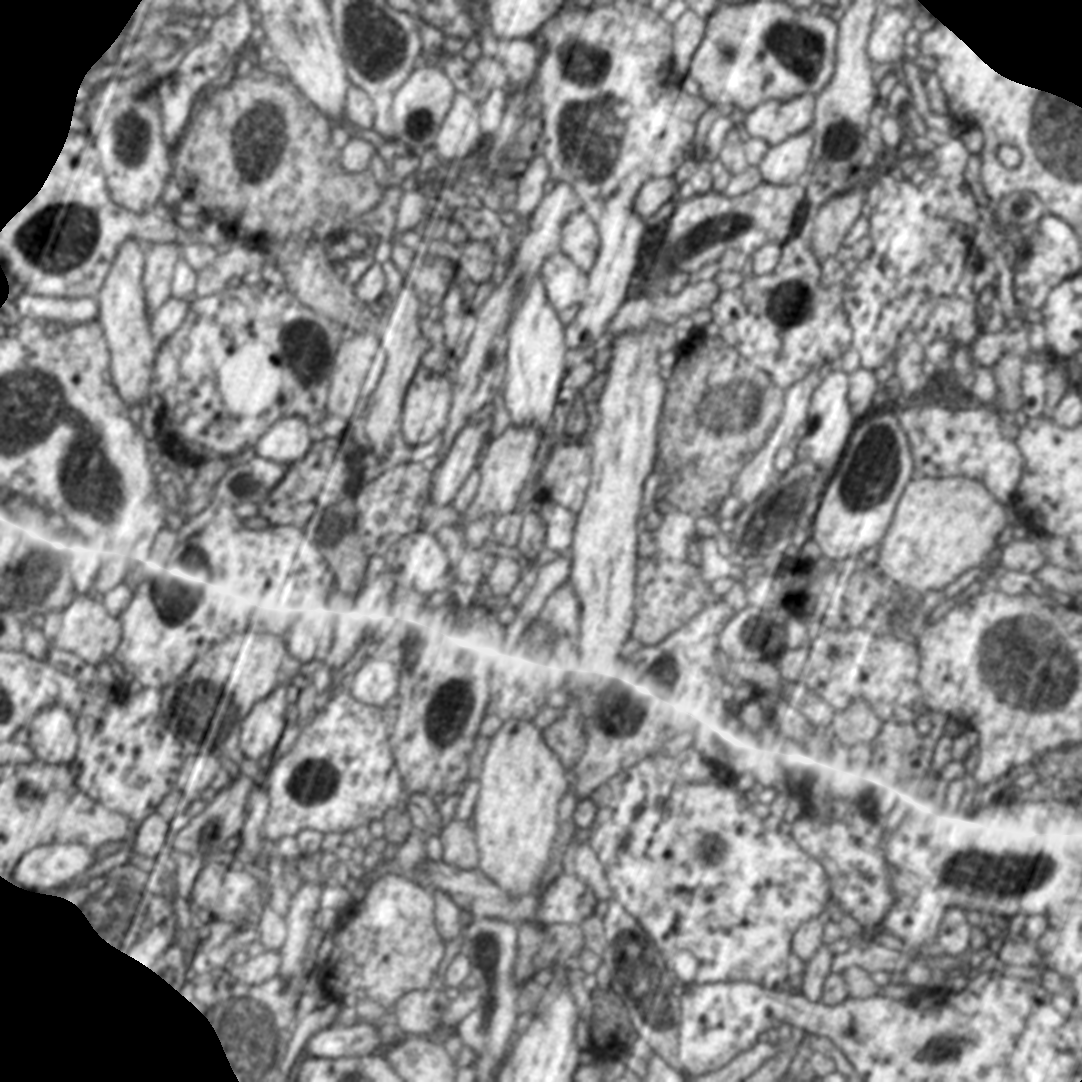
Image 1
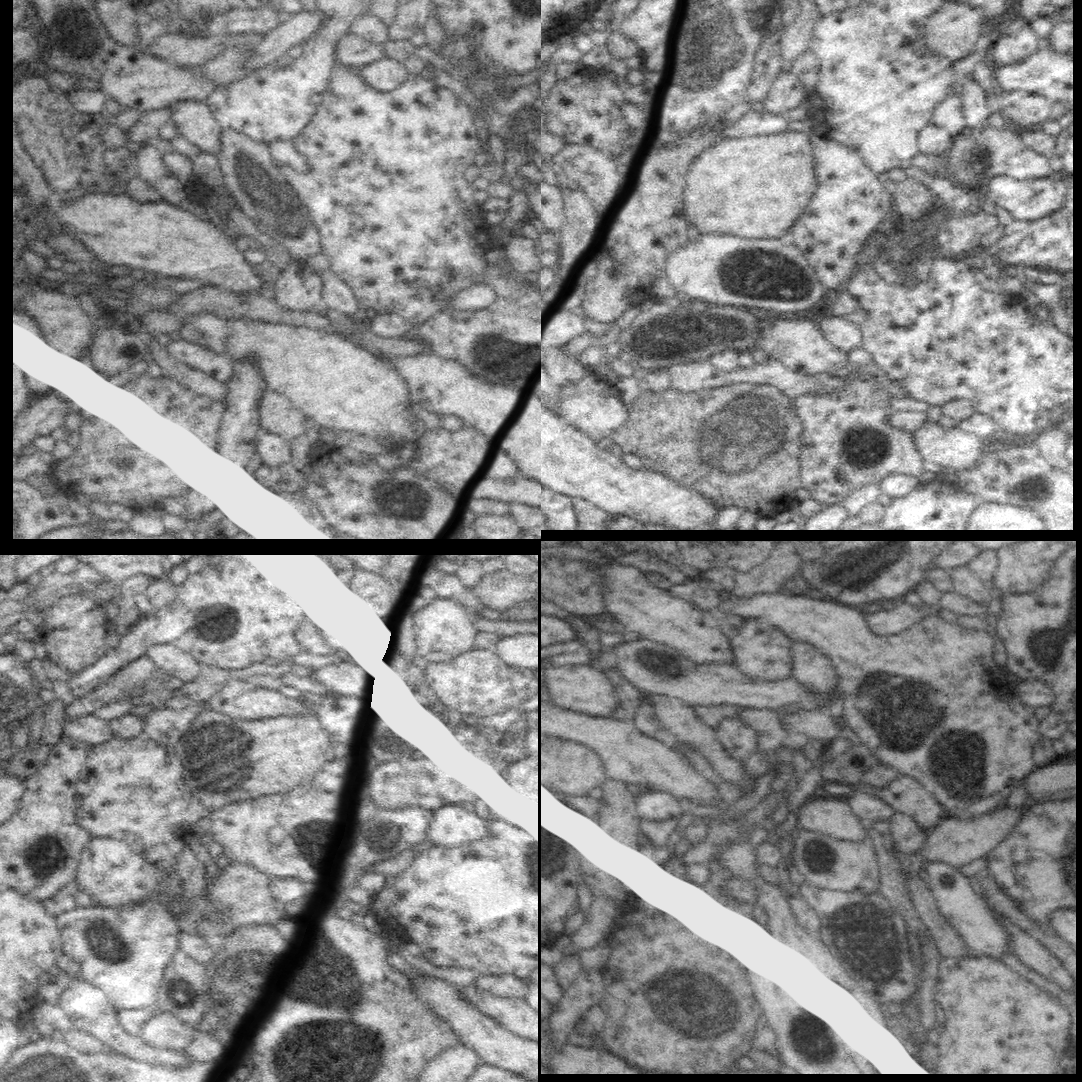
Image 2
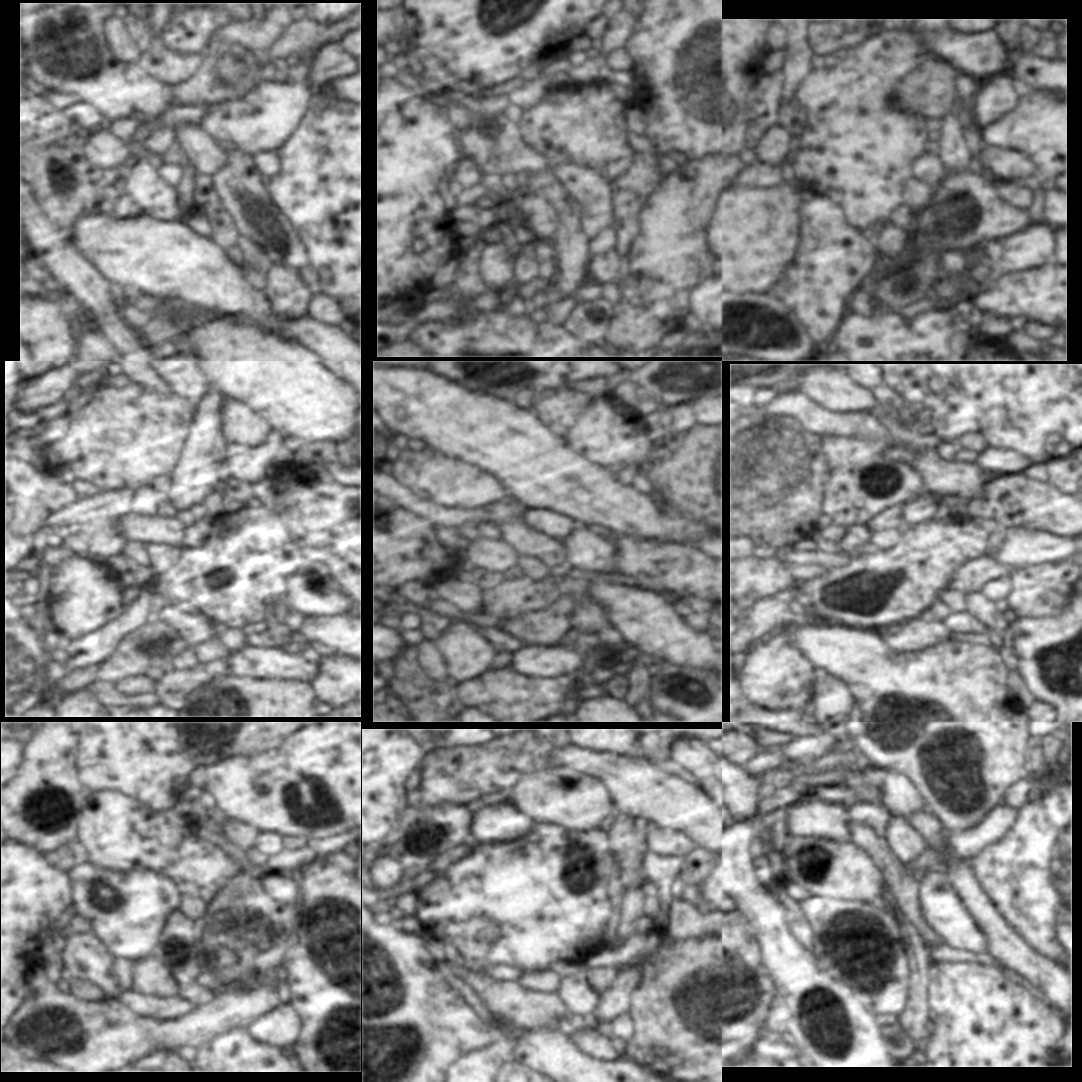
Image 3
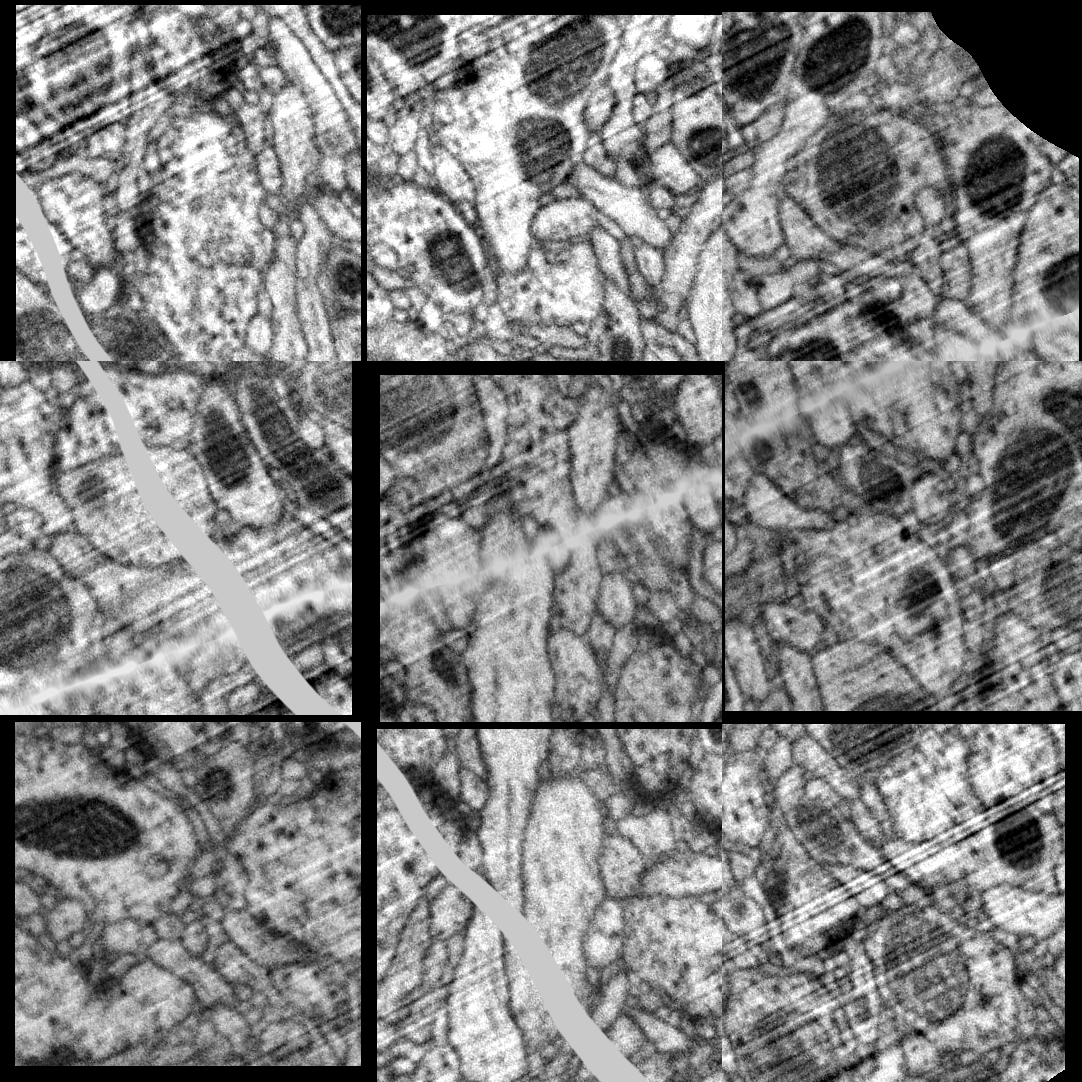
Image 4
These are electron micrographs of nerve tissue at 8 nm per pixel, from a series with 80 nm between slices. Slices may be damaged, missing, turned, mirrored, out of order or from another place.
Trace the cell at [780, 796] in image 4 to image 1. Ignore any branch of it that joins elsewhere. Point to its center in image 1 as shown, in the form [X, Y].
[257, 808]

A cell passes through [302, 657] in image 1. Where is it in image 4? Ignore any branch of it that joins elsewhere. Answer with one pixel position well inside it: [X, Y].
[804, 628]

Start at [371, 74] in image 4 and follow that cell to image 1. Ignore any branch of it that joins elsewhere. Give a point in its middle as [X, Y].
[775, 121]

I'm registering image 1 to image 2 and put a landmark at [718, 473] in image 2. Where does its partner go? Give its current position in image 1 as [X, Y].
[685, 407]

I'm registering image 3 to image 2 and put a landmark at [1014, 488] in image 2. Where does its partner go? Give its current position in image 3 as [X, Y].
[1026, 517]

